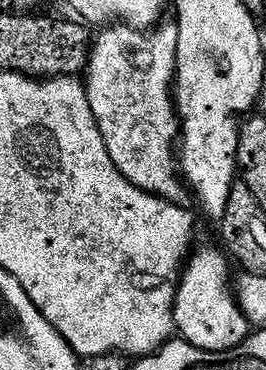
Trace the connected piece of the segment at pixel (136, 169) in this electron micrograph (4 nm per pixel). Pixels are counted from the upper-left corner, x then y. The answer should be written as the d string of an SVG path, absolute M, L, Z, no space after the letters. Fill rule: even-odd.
M123 25L127 27L107 27L100 35L96 34L92 38L85 68L85 86L87 88L87 100L91 106L96 122L99 125L99 131L103 134L103 139L107 142L107 148L111 150L111 156L115 159L115 164L119 170L135 184L136 187L143 188L144 191L154 191L156 195L174 200L175 190L179 187L179 179L175 176L175 165L177 169L177 136L181 131L181 123L177 118L175 120L175 107L171 104L171 87L173 91L173 80L177 75L177 60L179 58L179 33L178 30L163 27L160 31L134 31L134 26Z

